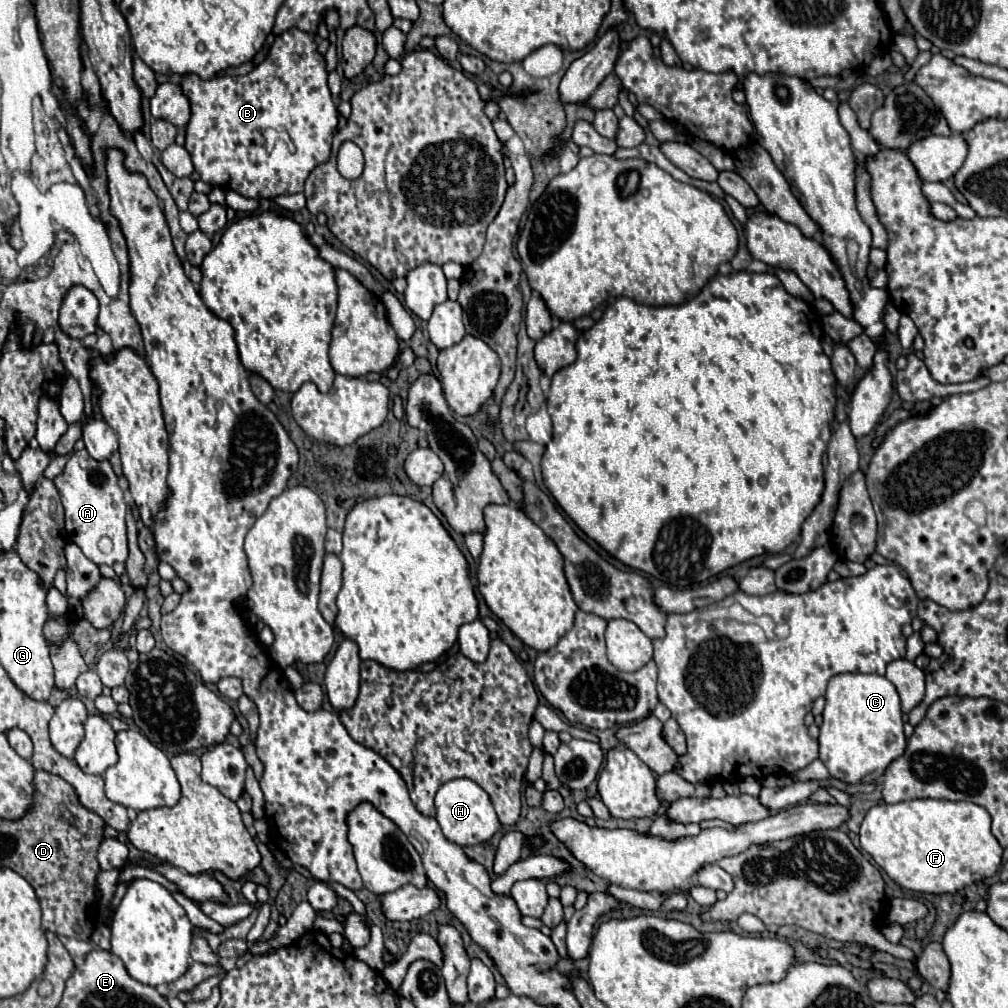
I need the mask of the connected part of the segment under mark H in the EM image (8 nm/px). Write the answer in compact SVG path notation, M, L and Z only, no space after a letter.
M452 779L444 783L438 789L434 803L436 803L436 821L440 823L444 837L460 847L484 843L500 829L500 821L496 817L488 793L470 779Z

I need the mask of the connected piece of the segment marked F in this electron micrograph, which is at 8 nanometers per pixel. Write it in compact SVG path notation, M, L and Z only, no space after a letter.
M914 799L894 805L874 805L860 827L860 845L900 887L916 893L956 893L980 879L992 877L1002 864L1002 847L990 833L990 815L974 803Z

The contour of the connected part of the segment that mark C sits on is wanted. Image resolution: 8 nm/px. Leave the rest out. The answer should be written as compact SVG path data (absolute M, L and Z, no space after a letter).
M844 673L828 683L824 723L820 727L820 759L830 775L848 785L876 783L888 765L904 755L906 737L896 687L882 675Z

